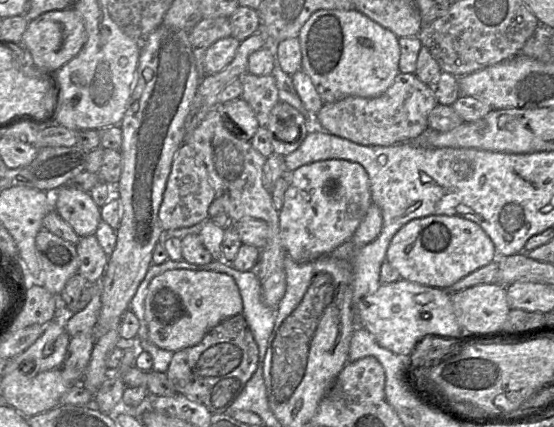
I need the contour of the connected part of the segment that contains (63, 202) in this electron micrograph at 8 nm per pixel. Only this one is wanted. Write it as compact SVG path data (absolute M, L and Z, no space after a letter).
M64 186L53 195L53 208L80 237L95 235L101 220L101 208L89 192Z

